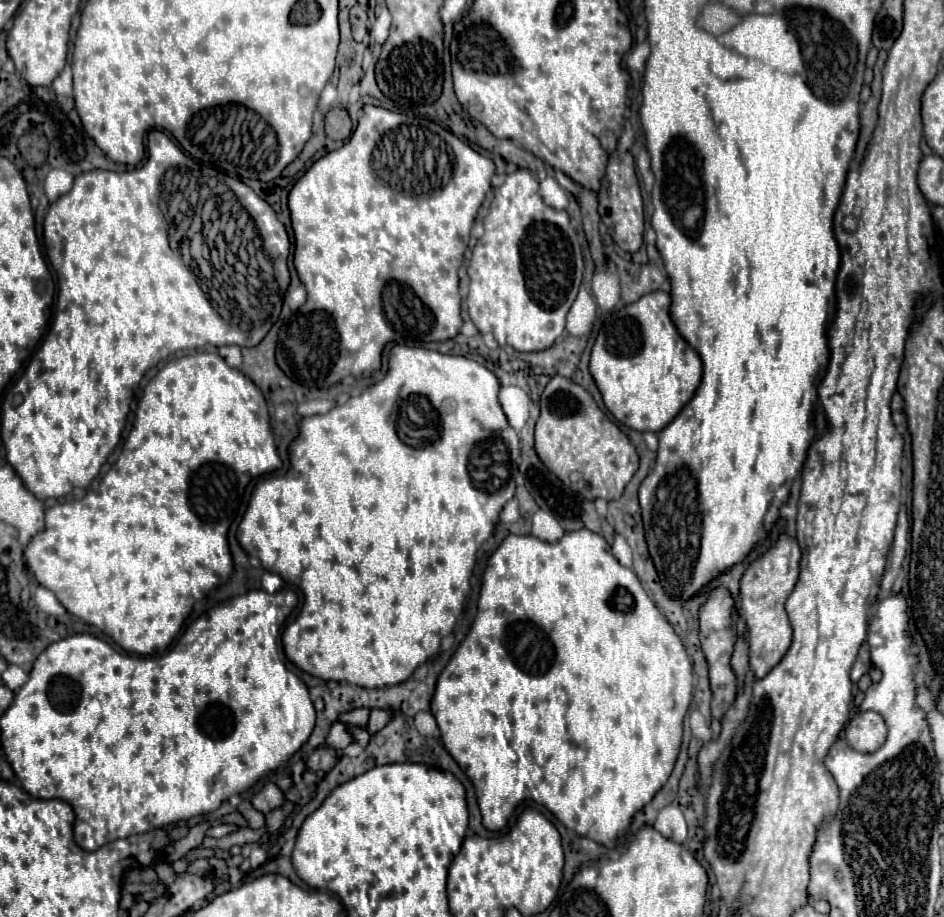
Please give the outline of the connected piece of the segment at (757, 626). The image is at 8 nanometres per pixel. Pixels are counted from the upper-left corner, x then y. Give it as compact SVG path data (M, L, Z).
M787 529L779 539L757 557L741 577L741 611L747 623L747 641L749 641L749 665L757 679L765 677L787 653L791 647L791 625L785 613L785 601L793 591L799 577L801 547L797 537L791 537Z

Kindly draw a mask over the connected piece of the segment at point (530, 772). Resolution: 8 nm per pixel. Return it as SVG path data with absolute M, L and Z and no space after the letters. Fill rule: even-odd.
M579 529L565 533L557 543L547 543L533 535L507 535L487 559L477 603L477 617L471 625L469 635L463 639L437 679L431 713L437 719L445 749L475 785L483 825L487 829L492 832L511 829L524 811L519 809L523 808L527 800L537 801L577 835L591 837L605 847L615 847L623 839L631 817L655 797L655 793L665 785L673 771L683 733L683 717L691 703L691 691L693 667L681 639L661 615L651 597L645 593L637 575L629 567L623 567L619 561L615 561L613 553L609 553L609 543L601 535L589 529Z

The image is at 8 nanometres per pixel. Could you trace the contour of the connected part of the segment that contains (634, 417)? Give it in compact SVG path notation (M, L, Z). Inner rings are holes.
M653 291L605 319L589 359L589 371L603 395L605 407L629 429L657 433L693 397L702 378L696 351L677 333L669 317L669 293Z

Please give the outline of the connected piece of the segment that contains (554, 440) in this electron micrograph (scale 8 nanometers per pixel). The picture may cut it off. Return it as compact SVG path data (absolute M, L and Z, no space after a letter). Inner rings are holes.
M555 375L541 393L535 451L563 485L587 499L619 499L639 467L639 457L629 437L619 431L581 385L561 375Z

